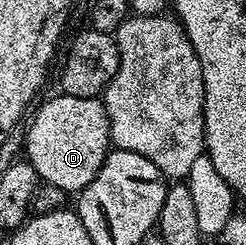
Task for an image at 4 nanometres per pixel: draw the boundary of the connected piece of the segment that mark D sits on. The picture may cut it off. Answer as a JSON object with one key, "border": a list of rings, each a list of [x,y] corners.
{"border":[[[56,94],[37,108],[31,125],[25,131],[27,163],[33,166],[42,183],[60,187],[68,194],[82,192],[93,178],[97,178],[97,170],[101,170],[113,148],[109,118],[102,99]]]}

